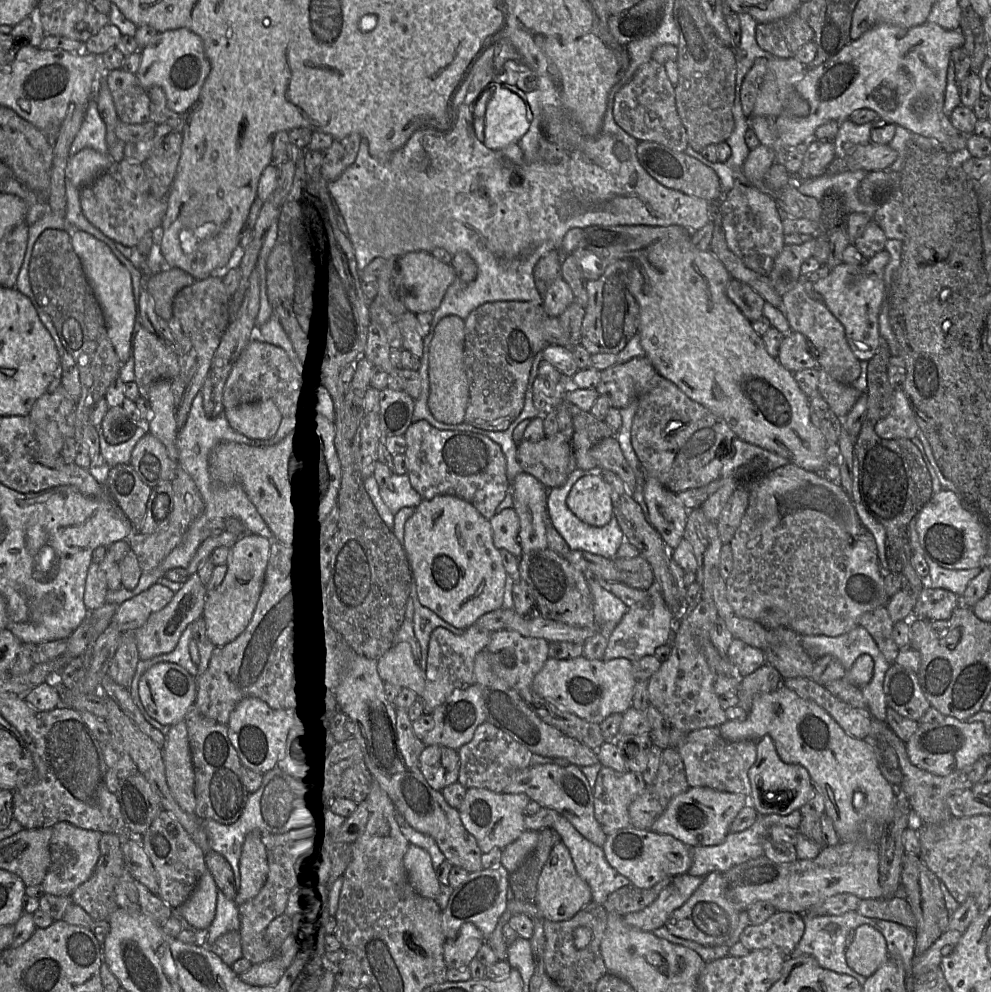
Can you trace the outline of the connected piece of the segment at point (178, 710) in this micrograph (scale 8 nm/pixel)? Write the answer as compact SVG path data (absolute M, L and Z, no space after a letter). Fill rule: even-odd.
M160 662L149 668L140 678L138 685L140 701L147 714L164 726L171 726L184 718L195 705L197 680L178 664Z

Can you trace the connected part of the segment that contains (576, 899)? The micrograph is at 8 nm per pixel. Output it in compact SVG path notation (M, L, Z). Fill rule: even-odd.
M559 840L553 846L539 876L536 905L546 920L559 922L572 918L590 901L590 886L579 876L568 848Z

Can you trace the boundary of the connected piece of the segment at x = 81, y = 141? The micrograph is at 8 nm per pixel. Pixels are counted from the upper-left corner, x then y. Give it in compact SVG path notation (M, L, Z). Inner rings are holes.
M94 99L88 103L81 126L71 144L69 154L73 156L84 148L92 148L103 154L108 153L106 126Z

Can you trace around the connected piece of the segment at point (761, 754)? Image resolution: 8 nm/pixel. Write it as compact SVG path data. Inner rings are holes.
M769 735L757 740L756 760L748 771L748 778L751 785L751 794L748 796L748 801L760 815L789 815L795 810L800 810L817 793L807 769L799 764L784 763L780 759L775 743ZM779 792L791 794L793 796L792 802L785 808L767 806L771 796Z

